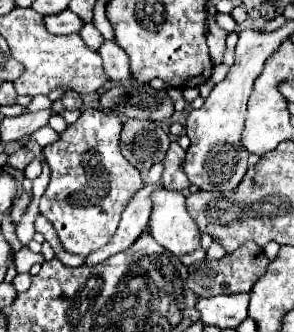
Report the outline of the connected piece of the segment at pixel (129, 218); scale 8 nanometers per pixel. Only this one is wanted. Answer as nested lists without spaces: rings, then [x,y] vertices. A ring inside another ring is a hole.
[[[147,184],[133,194],[133,198],[127,202],[127,206],[121,214],[115,236],[111,238],[111,242],[105,248],[89,254],[85,258],[85,266],[95,266],[95,264],[107,260],[109,256],[129,248],[137,240],[137,236],[141,236],[141,232],[147,228],[149,216],[151,216],[151,194],[161,188],[163,188],[161,184]]]

